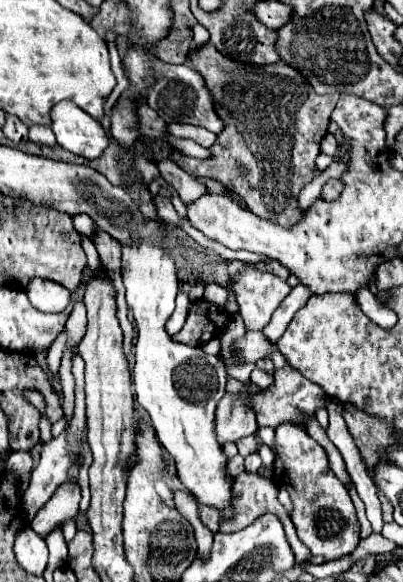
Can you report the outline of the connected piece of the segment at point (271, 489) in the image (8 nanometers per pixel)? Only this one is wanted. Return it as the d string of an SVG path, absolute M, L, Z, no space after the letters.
M239 473L239 475L235 477L235 483L233 483L235 519L233 519L231 523L223 523L223 521L221 521L221 531L223 531L223 533L233 533L233 531L237 531L237 529L241 529L241 527L247 527L247 523L253 523L253 521L259 519L261 515L273 513L273 515L277 515L277 519L279 519L283 525L286 538L291 546L293 555L295 555L295 559L297 559L297 563L299 563L299 561L309 561L309 559L311 559L309 549L299 541L287 509L277 501L277 491L279 491L279 489L277 489L277 485L275 485L271 479L265 479L265 477L261 477L261 475L251 475L251 473Z

